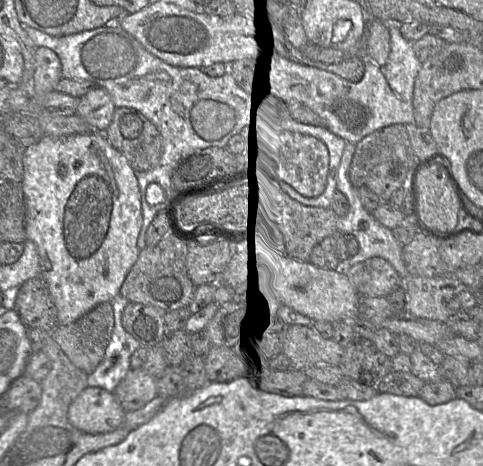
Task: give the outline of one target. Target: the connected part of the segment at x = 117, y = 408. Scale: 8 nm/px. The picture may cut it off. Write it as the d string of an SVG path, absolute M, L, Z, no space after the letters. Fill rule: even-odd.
M101 387L85 388L68 409L70 423L89 434L107 433L121 427L125 414L115 395Z

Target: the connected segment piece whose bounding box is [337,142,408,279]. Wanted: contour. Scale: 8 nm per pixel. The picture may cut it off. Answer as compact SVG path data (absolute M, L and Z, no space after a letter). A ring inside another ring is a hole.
M347 142L340 159L337 174L337 189L348 198L350 209L346 216L337 216L337 231L342 232L345 235L353 235L359 243L359 251L356 255L350 256L346 262L342 262L342 264L344 267L351 267L360 261L365 261L372 257L381 257L387 260L396 269L396 271L406 279L408 277L407 269L402 257L403 245L395 239L392 234L392 229L389 229L378 222L372 213L363 206L359 198L357 188L355 188L349 180L348 172L355 152L355 145L356 144Z

